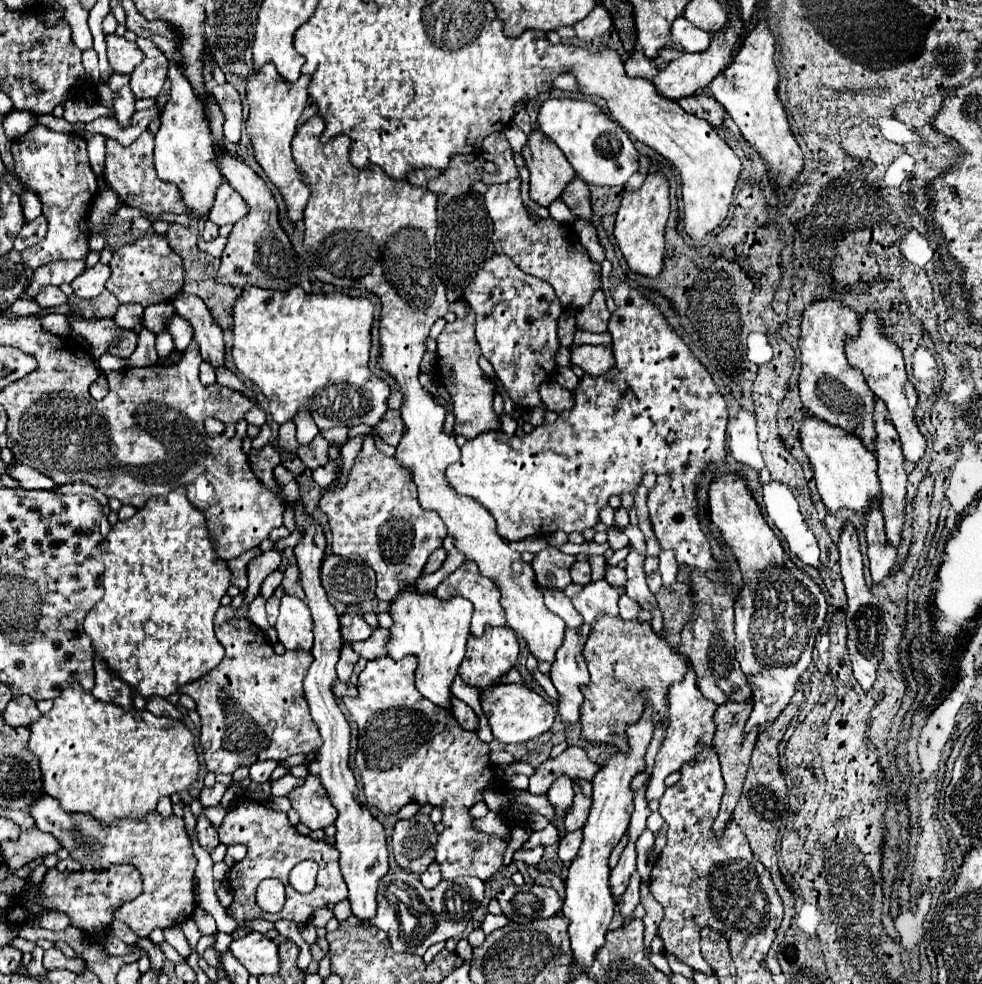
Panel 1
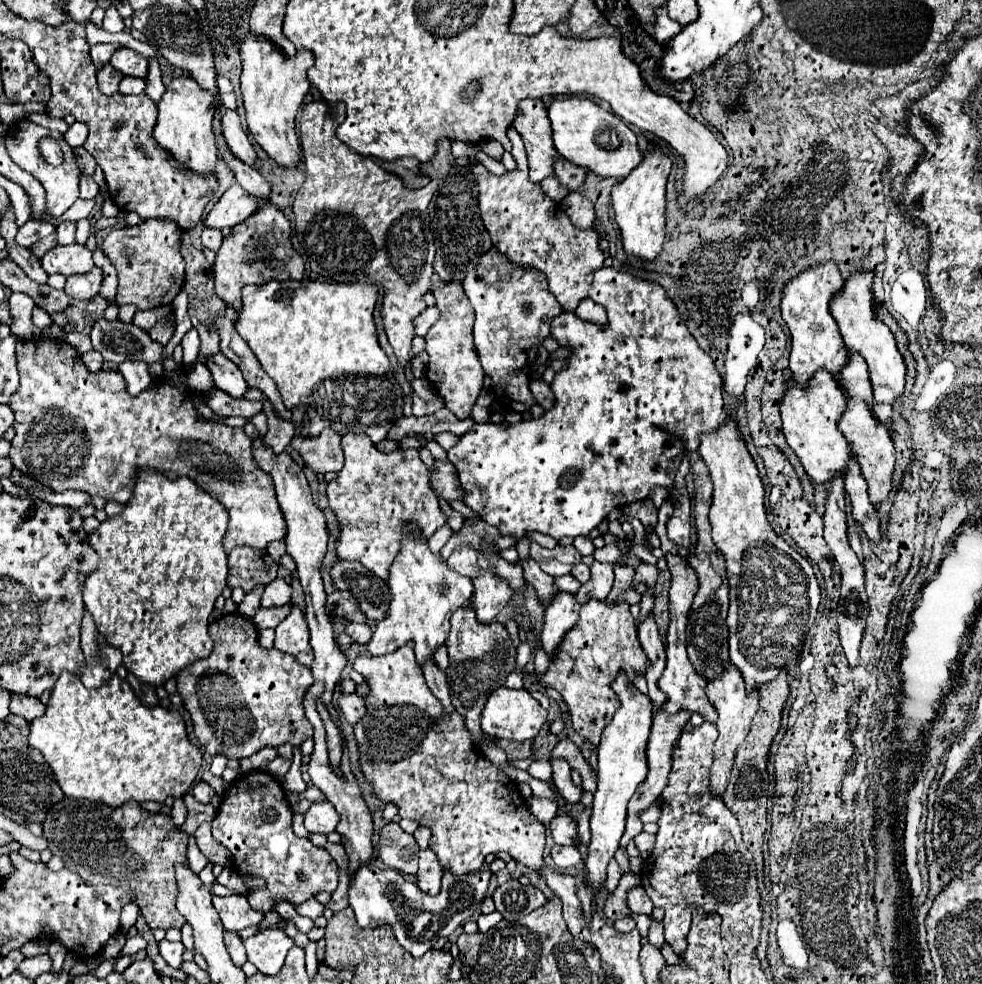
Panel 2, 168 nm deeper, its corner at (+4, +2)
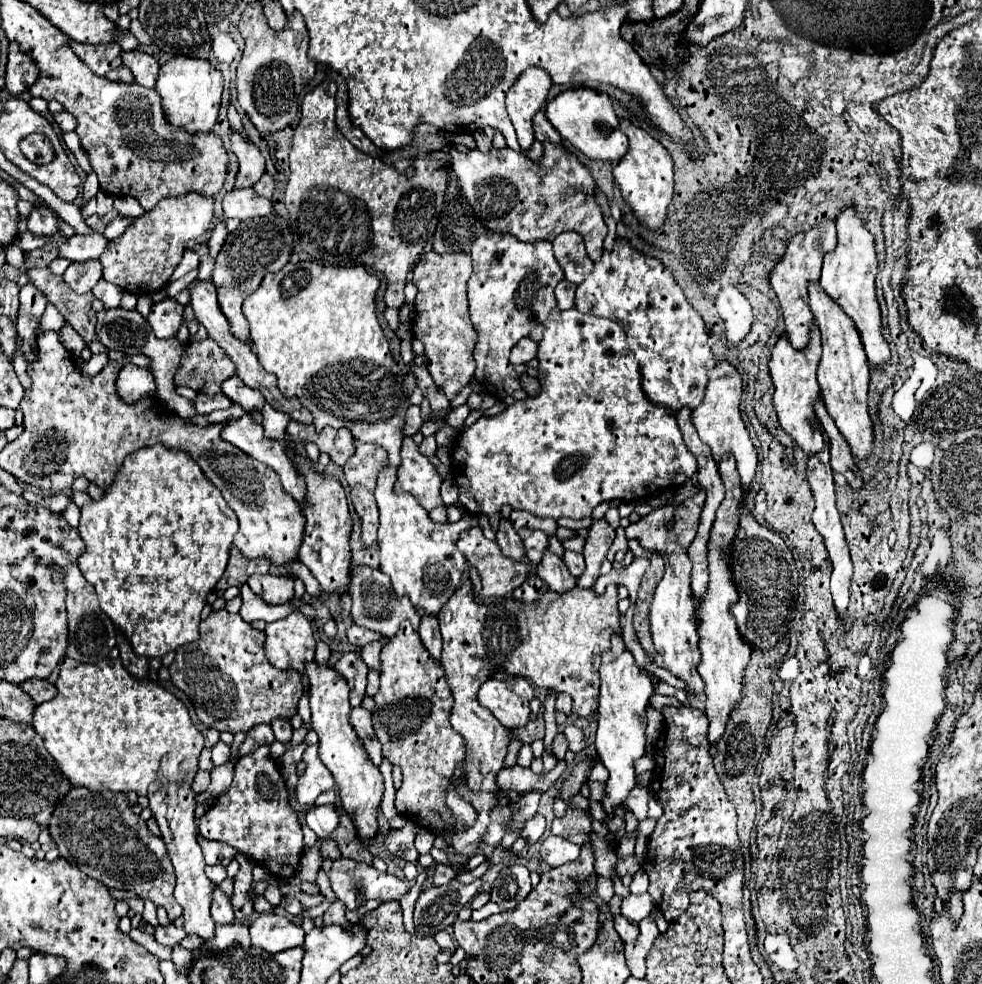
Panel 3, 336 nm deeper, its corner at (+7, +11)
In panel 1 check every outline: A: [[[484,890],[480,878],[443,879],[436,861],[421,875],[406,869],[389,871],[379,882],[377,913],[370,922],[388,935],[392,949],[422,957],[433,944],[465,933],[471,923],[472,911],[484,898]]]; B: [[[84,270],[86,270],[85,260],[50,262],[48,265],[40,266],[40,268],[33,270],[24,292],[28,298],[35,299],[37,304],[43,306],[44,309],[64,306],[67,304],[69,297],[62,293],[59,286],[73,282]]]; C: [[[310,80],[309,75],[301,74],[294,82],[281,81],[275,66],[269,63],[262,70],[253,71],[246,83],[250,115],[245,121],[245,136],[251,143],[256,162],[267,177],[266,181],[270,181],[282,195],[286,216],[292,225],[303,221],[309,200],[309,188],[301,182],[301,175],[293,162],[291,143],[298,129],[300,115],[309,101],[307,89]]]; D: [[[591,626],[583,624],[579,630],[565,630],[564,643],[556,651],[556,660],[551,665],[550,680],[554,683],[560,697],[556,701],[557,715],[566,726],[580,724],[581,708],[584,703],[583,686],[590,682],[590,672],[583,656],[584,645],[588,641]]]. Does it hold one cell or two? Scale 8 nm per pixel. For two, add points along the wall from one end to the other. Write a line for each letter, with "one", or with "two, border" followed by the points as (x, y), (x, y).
A: two, border (419, 875), (421, 883), (426, 888), (433, 887), (442, 878)
B: two, border (58, 287), (48, 285), (35, 299)
C: one
D: one

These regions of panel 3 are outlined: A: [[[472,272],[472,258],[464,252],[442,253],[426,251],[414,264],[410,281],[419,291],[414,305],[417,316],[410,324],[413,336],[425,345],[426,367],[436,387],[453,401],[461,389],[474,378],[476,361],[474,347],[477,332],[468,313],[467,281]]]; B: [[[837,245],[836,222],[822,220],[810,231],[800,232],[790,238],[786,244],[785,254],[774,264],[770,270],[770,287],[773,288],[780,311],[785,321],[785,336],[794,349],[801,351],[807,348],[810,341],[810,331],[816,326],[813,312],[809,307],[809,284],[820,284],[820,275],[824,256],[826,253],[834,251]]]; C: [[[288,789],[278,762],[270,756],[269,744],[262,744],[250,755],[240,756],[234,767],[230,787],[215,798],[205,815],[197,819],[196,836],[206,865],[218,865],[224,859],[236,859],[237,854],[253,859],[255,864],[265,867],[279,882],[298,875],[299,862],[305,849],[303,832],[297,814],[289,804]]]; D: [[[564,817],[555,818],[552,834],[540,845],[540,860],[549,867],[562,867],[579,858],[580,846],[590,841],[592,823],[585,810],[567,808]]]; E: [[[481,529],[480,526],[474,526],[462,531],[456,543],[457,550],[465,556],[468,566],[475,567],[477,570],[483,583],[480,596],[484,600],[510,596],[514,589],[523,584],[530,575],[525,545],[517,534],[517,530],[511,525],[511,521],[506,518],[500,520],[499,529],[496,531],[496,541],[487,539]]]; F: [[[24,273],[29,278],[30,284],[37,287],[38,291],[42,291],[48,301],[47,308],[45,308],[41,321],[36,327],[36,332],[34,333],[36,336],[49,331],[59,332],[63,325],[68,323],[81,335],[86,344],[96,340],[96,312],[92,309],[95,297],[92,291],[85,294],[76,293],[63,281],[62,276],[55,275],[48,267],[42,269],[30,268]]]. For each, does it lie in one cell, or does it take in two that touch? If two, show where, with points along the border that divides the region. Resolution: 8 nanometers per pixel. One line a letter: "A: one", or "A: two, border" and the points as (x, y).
A: one
B: one
C: two, border (197, 831), (209, 839), (226, 842), (238, 853)
D: two, border (551, 834), (566, 838), (579, 846)
E: two, border (496, 541), (503, 554), (518, 561), (526, 561)
F: two, border (48, 303), (50, 302), (55, 307), (66, 322)

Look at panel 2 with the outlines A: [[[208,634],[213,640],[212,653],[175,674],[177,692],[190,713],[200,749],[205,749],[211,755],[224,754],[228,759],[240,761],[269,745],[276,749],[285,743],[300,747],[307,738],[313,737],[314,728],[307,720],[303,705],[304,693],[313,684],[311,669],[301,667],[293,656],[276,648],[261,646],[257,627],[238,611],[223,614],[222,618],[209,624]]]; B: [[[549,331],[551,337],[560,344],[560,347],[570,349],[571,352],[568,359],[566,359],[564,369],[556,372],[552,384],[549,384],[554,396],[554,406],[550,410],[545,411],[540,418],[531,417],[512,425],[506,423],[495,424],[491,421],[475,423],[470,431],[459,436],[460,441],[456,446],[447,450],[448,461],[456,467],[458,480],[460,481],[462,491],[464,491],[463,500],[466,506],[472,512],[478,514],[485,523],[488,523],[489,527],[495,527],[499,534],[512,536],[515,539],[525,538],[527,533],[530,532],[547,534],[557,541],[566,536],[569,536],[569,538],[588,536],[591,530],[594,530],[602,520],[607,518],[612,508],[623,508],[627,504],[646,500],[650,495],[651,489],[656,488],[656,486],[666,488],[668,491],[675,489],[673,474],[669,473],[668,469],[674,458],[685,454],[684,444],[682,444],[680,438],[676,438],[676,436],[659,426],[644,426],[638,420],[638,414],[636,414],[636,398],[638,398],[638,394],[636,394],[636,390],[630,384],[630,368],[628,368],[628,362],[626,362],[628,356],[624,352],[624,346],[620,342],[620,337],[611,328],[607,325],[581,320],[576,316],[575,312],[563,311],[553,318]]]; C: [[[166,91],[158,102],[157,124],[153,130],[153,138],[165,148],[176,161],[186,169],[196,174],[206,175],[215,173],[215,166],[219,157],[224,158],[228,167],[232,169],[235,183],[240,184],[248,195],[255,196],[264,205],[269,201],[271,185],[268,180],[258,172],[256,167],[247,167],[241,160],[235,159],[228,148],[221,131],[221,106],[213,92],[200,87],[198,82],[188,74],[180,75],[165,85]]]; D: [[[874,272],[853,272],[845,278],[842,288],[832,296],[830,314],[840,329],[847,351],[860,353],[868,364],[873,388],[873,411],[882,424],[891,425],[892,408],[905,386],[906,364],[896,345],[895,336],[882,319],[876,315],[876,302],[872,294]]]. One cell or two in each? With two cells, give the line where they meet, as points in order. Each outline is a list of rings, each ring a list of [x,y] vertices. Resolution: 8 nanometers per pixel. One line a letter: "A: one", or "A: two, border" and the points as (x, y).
A: one
B: one
C: two, border (217, 104), (214, 111), (212, 128), (216, 136), (216, 146), (220, 156)
D: one

